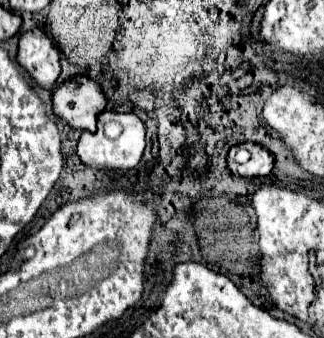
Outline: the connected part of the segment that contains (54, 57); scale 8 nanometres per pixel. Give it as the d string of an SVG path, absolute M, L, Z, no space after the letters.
M32 28L20 36L18 62L44 88L54 86L60 76L60 50L42 28Z

